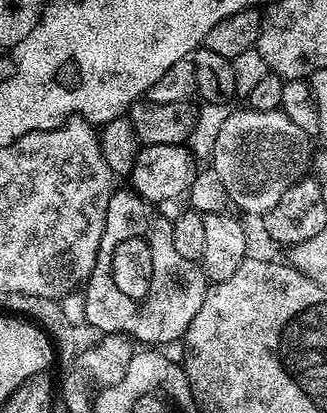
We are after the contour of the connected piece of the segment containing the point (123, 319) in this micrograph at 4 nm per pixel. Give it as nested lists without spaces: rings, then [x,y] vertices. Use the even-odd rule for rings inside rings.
[[[117,188],[106,207],[106,227],[94,263],[94,271],[83,286],[84,317],[97,334],[119,333],[144,347],[164,347],[171,341],[179,342],[190,327],[190,319],[198,315],[202,299],[206,299],[210,282],[197,262],[182,259],[174,251],[172,221],[156,214],[157,206],[143,201],[131,188]]]

